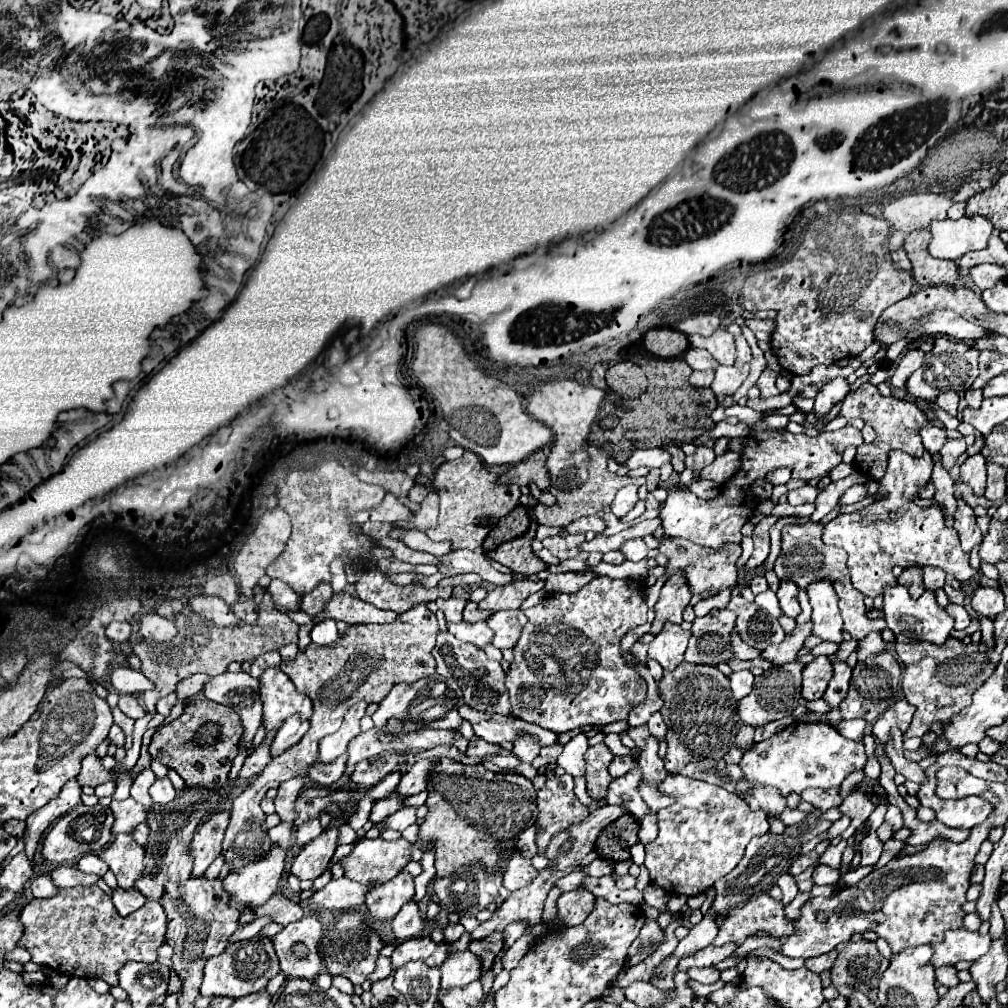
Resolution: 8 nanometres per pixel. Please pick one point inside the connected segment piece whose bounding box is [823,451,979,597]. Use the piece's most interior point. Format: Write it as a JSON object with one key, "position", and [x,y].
{"position":[894,531]}

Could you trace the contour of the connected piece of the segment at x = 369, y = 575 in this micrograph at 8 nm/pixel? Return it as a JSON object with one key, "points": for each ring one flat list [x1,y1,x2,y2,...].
{"points":[[376,570,365,571,363,575,365,576,361,576,355,585,358,597,379,609,392,610,397,614,415,607,417,603,429,603,435,601,437,597,443,599,451,597,451,587,433,587,433,589,425,589,421,585,397,587,386,575]]}

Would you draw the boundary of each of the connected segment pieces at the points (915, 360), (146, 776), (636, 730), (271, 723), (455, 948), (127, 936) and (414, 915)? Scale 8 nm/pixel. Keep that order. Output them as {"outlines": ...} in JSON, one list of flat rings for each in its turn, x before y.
{"outlines":[[[909,349,899,361,899,365,897,365,897,369,891,377,891,385,893,387,903,387,907,377,923,365,923,357,925,357,925,353,921,349]],[[147,767,147,769,143,769,143,771,137,773,137,777,135,777,133,785,131,785,131,797,135,801,139,801,141,805,145,805,145,809,151,807,151,797,147,793,147,789,151,787,153,781,155,781,155,773,151,771,151,767]],[[642,725,639,727,630,727,630,737,634,740,635,745,641,749,643,747,643,743,645,743,645,739,651,735,651,731,649,731,649,725]],[[279,667,265,669,263,675,259,677,259,687,261,687,265,729,281,727,283,721,295,713,299,713,301,719,311,717,313,711,311,699,305,693,297,691,297,687]],[[467,931,461,936,460,939,452,943,449,947,449,957,453,956,459,951,465,951,469,949,469,943,471,941,471,934]],[[97,885,59,889,55,897,33,899,21,913,25,927,19,947,31,953,31,961,45,965,69,977,95,977,109,985,117,985,117,971,127,961,155,963,157,949,165,943,165,911,157,901,147,901,143,909,121,917,111,901]],[[415,901,407,903,399,911,399,915,395,915,395,919,393,919,393,933,397,939,419,937,423,927,425,927,425,921,419,917,419,907,415,905]]]}

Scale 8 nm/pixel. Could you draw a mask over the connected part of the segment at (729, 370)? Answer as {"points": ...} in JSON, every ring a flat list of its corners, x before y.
{"points":[[719,365,715,369,715,379,711,383,711,389,715,395,721,395,721,393,727,393,727,395,733,395,741,383,745,381,749,373,749,365,741,365,741,367,725,367,725,365]]}

